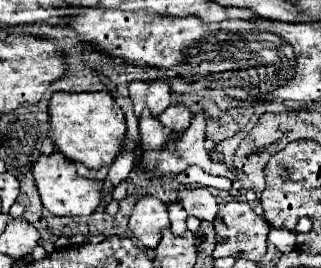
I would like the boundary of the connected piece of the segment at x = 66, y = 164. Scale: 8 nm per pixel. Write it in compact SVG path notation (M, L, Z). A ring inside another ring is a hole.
M53 152L49 156L41 156L33 166L35 182L43 200L43 206L55 216L89 216L101 202L103 196L103 182L89 180L77 174L75 164L61 156L61 152Z

